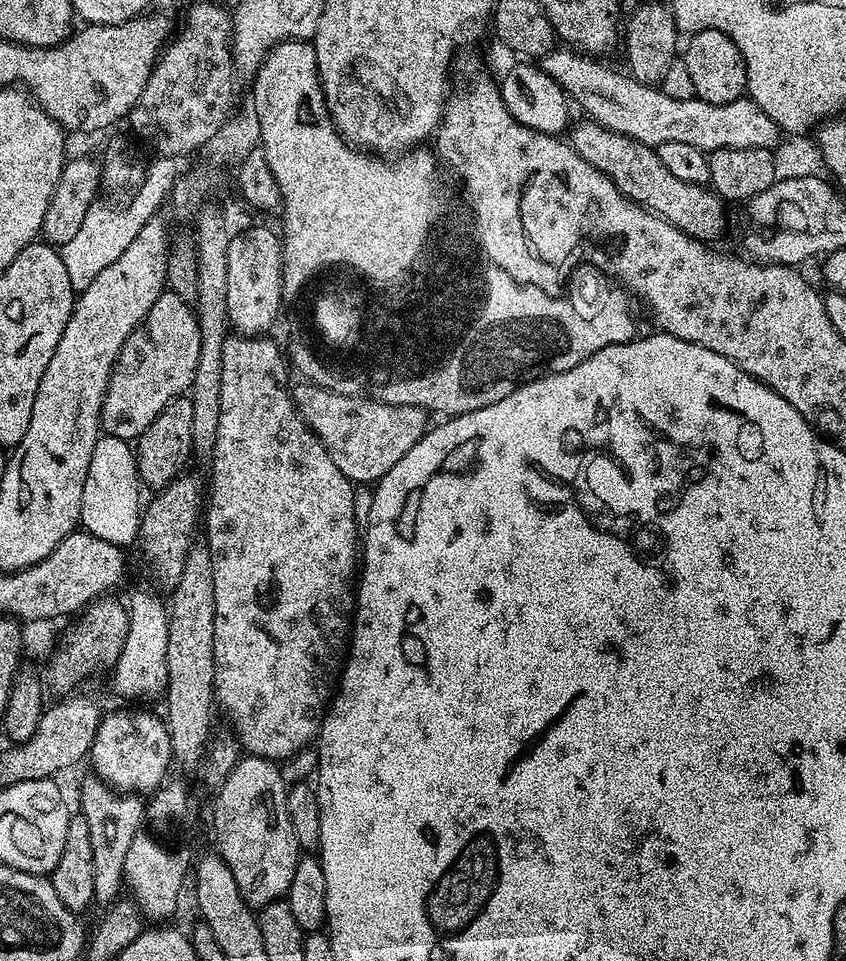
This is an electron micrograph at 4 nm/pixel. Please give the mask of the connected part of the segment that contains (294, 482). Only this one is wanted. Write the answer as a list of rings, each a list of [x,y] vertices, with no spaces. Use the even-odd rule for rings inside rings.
[[[230,334],[224,339],[222,346],[222,398],[220,399],[220,413],[218,414],[218,438],[214,442],[214,450],[210,457],[210,465],[212,464],[212,484],[210,480],[210,491],[206,496],[206,515],[202,520],[202,528],[208,531],[206,543],[209,550],[212,552],[212,565],[214,566],[214,686],[216,687],[215,703],[224,712],[228,712],[228,720],[232,723],[231,731],[234,733],[239,747],[243,749],[249,756],[264,756],[267,760],[277,762],[285,762],[296,756],[299,752],[307,749],[320,735],[320,724],[324,721],[324,713],[326,705],[330,700],[330,693],[337,687],[341,671],[344,667],[346,659],[346,649],[350,644],[350,621],[354,616],[356,607],[356,588],[354,585],[358,580],[358,532],[356,529],[358,523],[355,516],[355,492],[352,481],[347,480],[342,474],[342,470],[338,470],[338,466],[334,466],[334,462],[330,458],[330,454],[326,450],[326,446],[322,446],[322,442],[308,429],[307,422],[300,417],[300,411],[296,409],[296,404],[292,401],[292,393],[289,388],[290,379],[288,380],[288,372],[290,373],[289,365],[286,363],[285,353],[275,344],[274,341],[268,340],[267,335],[263,336],[241,336],[239,334]]]

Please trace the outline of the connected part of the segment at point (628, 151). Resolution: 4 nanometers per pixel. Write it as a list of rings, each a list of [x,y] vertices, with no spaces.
[[[583,119],[571,125],[572,148],[582,158],[586,158],[590,166],[607,174],[623,196],[666,218],[666,222],[678,226],[688,236],[694,236],[697,240],[712,242],[715,236],[723,234],[724,227],[728,224],[728,212],[724,209],[726,204],[711,187],[674,178],[674,174],[670,174],[670,170],[662,166],[662,158],[658,158],[653,145],[638,142],[626,134],[618,134],[602,126],[597,120]]]

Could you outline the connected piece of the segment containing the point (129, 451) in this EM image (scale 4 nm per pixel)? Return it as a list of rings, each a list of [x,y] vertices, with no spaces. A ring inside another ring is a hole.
[[[102,434],[94,444],[87,468],[86,483],[83,486],[80,524],[88,533],[104,542],[120,547],[129,547],[137,541],[140,532],[142,485],[136,468],[135,449],[131,443],[120,438]]]

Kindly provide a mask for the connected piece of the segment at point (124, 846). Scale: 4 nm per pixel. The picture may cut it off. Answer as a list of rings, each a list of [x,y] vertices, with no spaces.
[[[88,774],[80,784],[79,811],[90,826],[90,846],[94,850],[94,894],[97,905],[110,905],[121,895],[125,887],[126,853],[129,852],[130,842],[134,842],[134,834],[138,834],[140,823],[144,820],[145,807],[145,801],[139,795],[117,794],[95,774]]]

